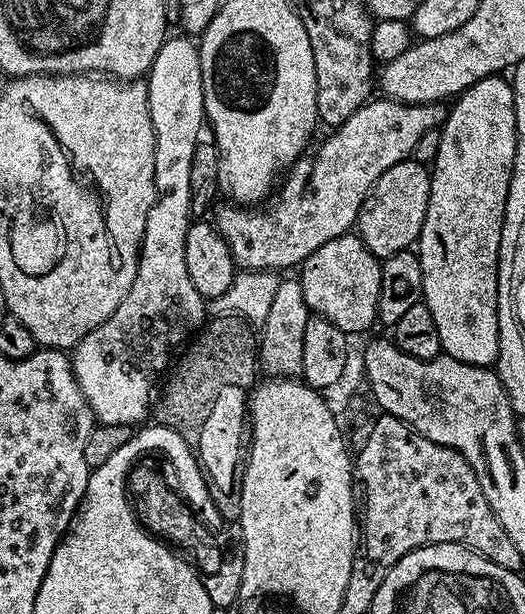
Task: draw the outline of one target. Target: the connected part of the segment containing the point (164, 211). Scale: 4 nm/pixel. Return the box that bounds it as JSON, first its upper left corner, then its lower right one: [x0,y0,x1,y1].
[71,37,207,427]

